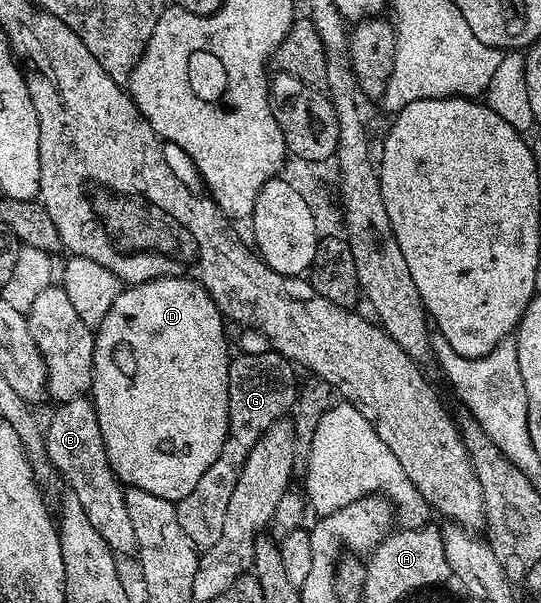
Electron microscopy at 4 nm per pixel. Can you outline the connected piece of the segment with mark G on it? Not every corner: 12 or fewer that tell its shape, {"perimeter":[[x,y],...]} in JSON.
{"perimeter":[[271,348],[228,372],[220,456],[176,520],[199,551],[224,532],[248,452],[298,399],[295,363]]}

